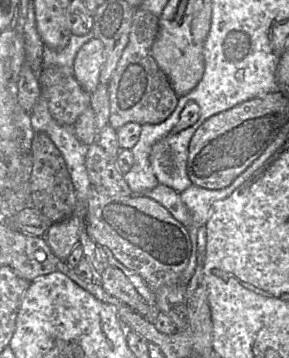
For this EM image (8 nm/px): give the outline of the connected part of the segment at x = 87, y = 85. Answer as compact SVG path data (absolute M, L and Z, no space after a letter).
M93 37L78 50L73 65L73 74L87 92L92 93L98 86L104 62L104 45Z

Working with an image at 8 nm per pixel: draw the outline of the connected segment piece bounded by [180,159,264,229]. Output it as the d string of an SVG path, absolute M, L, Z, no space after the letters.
M256 159L228 187L222 189L205 189L192 184L189 188L181 192L181 200L185 203L192 216L193 226L196 229L205 226L213 204L217 200L224 199L231 195L235 189L246 182L263 165L264 160L259 163L259 160Z

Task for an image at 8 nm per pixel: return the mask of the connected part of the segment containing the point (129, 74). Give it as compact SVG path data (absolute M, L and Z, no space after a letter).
M136 9L130 29L129 41L108 83L110 117L109 124L119 129L128 122L159 124L165 121L179 101L169 78L152 56L152 45L159 31L159 19L152 12Z

